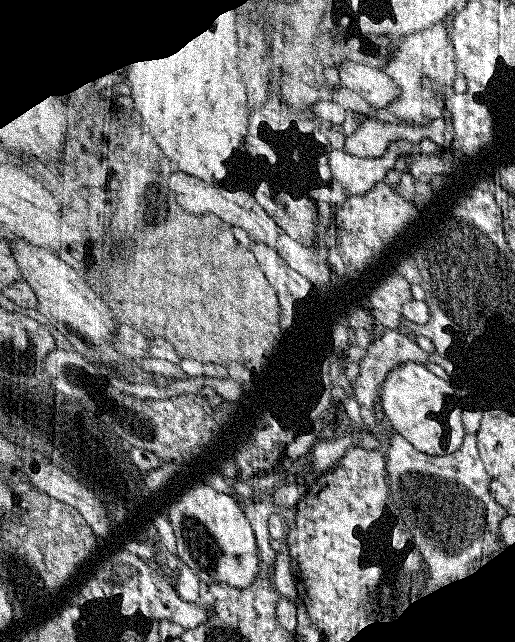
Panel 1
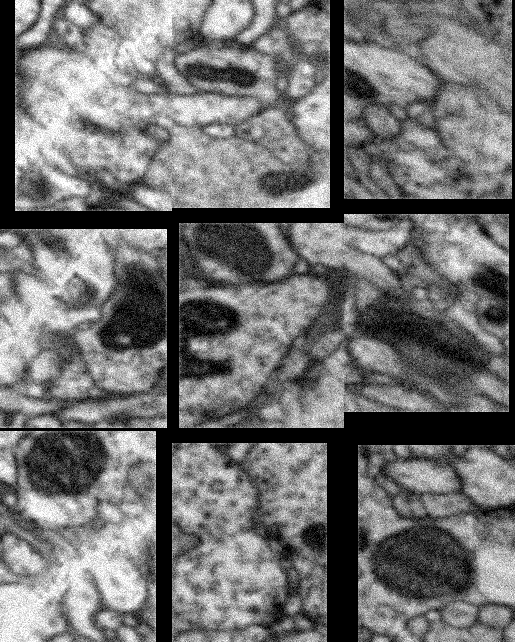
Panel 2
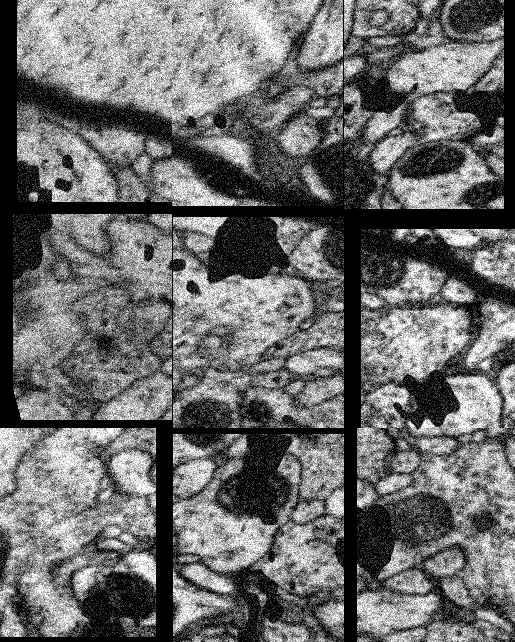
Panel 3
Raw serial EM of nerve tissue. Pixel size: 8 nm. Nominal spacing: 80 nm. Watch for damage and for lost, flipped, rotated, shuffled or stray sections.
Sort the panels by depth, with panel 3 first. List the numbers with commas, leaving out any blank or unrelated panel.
3, 2, 1

